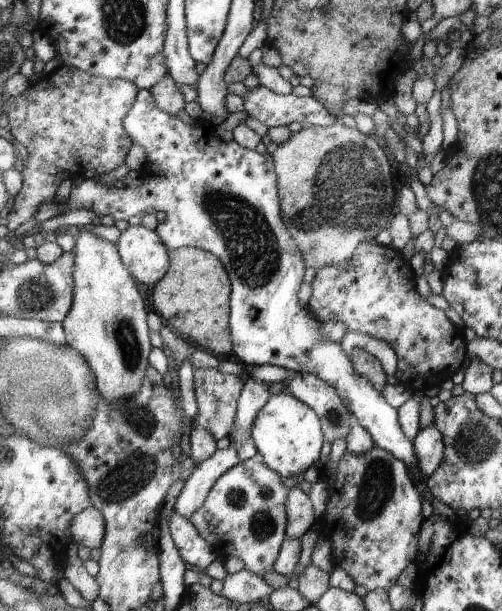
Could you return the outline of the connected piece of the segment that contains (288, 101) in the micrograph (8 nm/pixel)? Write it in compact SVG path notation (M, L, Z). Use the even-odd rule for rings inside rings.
M260 84L250 88L248 96L243 98L243 107L247 116L254 116L268 129L286 127L291 122L300 122L303 128L327 127L341 122L314 97L297 97L293 93L279 95Z

